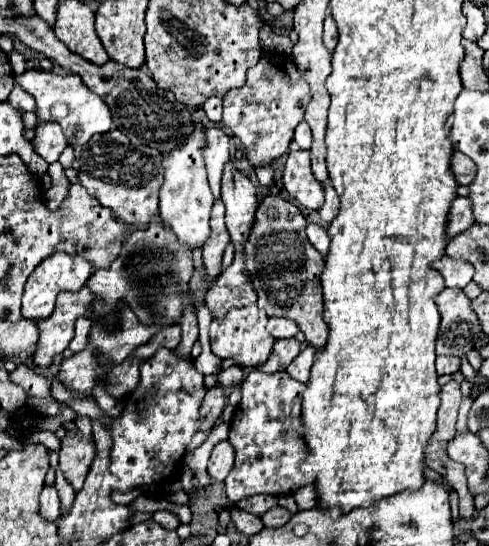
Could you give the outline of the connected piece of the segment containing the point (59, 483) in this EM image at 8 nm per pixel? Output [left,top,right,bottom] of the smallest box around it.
[55,468,75,512]

